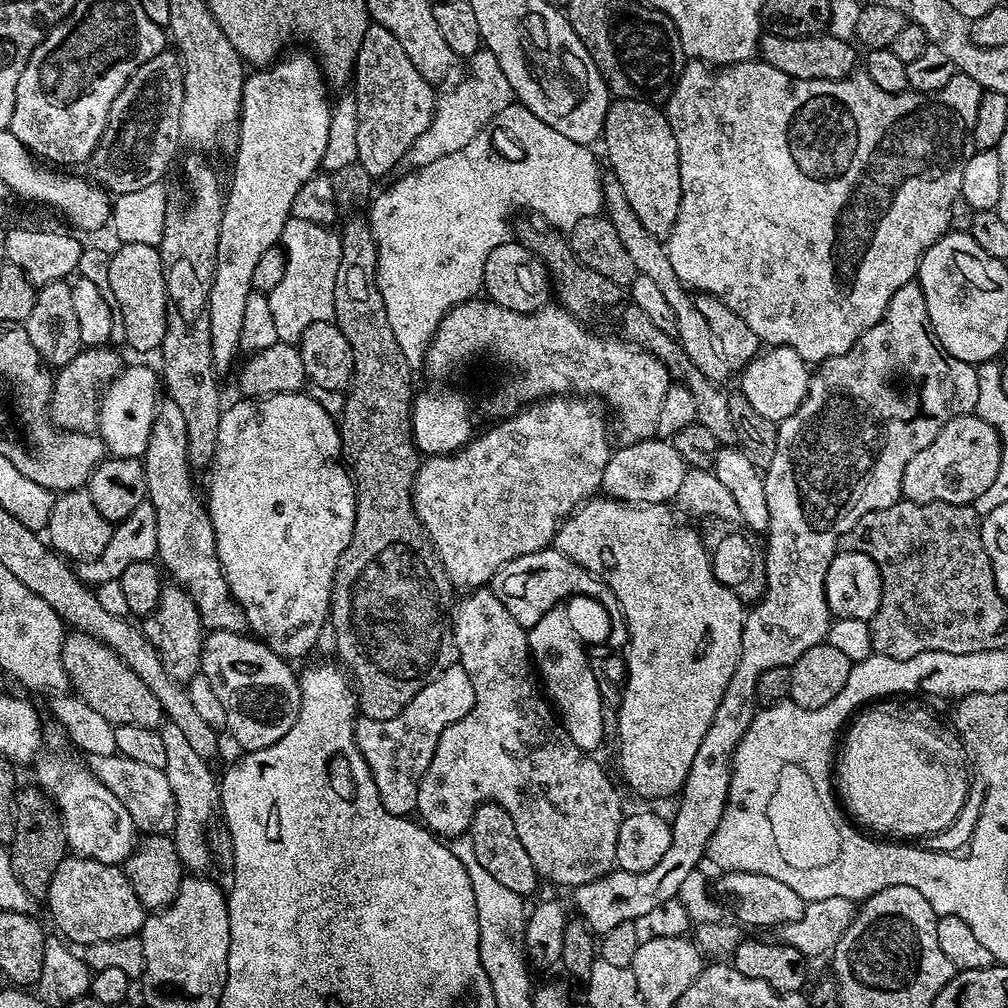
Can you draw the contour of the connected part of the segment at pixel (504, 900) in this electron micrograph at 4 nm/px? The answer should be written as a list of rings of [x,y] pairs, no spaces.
[[[467,835],[457,836],[451,841],[452,853],[466,866],[470,874],[470,886],[474,886],[474,898],[478,906],[480,927],[480,957],[482,966],[492,983],[494,998],[498,1004],[508,1004],[508,988],[534,988],[534,980],[528,977],[524,946],[526,919],[525,901],[514,890],[501,886],[493,876],[482,870],[478,858],[474,858],[474,846]]]

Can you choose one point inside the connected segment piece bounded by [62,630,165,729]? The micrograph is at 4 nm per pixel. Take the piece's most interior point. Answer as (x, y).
(97, 675)

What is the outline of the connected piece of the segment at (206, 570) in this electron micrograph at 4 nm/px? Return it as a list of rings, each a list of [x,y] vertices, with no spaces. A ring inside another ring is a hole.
[[[164,398],[159,401],[142,463],[148,491],[146,498],[158,514],[156,556],[159,561],[164,562],[166,572],[168,567],[172,575],[169,577],[188,591],[205,629],[213,632],[244,632],[248,628],[248,619],[230,594],[230,586],[218,562],[214,528],[208,517],[208,509],[201,489],[199,492],[192,481],[194,469],[188,460],[186,421],[182,419],[182,410],[178,410],[172,400]]]

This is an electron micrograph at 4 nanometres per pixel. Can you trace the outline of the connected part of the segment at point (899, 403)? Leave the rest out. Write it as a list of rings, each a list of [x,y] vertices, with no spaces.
[[[919,283],[902,286],[886,314],[846,354],[838,354],[824,361],[815,369],[808,381],[808,393],[790,418],[779,421],[778,447],[774,459],[763,473],[766,486],[766,510],[770,514],[768,549],[763,549],[766,586],[760,599],[747,609],[742,630],[742,646],[738,654],[738,666],[730,674],[726,694],[714,710],[710,730],[694,754],[694,762],[684,779],[680,805],[676,808],[676,820],[671,821],[672,837],[666,854],[658,866],[641,872],[613,870],[594,882],[584,883],[574,890],[574,902],[579,917],[593,933],[603,934],[622,926],[622,922],[633,922],[647,914],[660,903],[679,897],[680,887],[691,872],[701,867],[700,859],[705,859],[708,843],[718,826],[728,804],[728,790],[732,777],[732,755],[736,753],[742,734],[750,728],[750,722],[758,711],[756,686],[758,678],[766,670],[788,668],[810,646],[825,643],[828,625],[834,617],[828,610],[826,598],[826,570],[835,558],[840,547],[840,536],[846,525],[863,516],[871,516],[886,506],[894,506],[902,499],[902,476],[906,474],[906,462],[918,454],[925,446],[930,446],[938,438],[938,430],[959,416],[970,416],[976,411],[978,402],[978,374],[971,364],[954,358],[944,351],[932,335],[928,322],[926,298]]]

